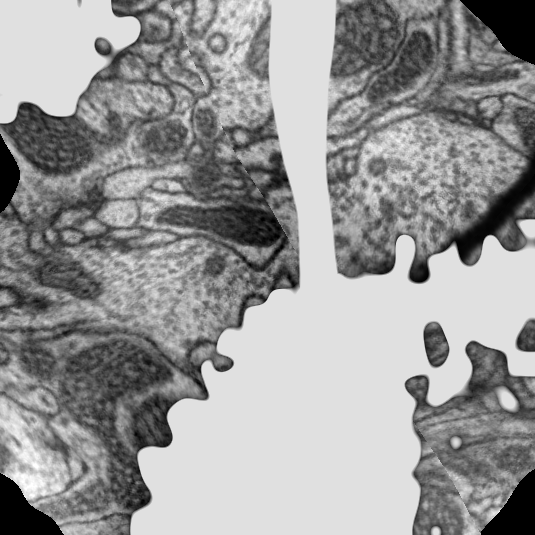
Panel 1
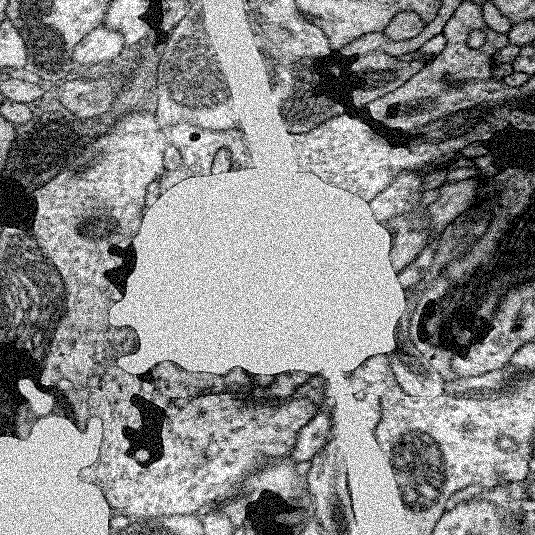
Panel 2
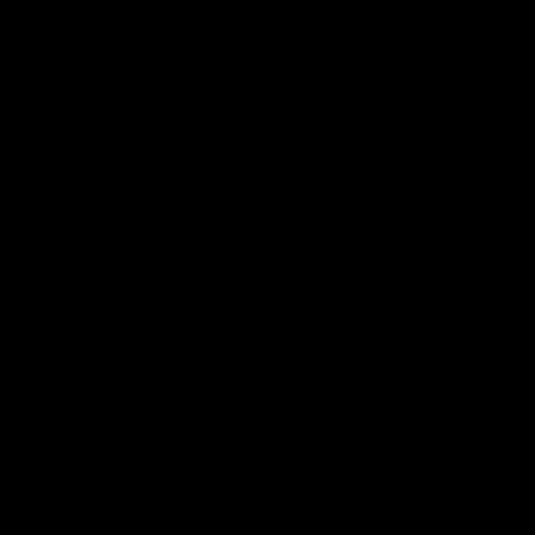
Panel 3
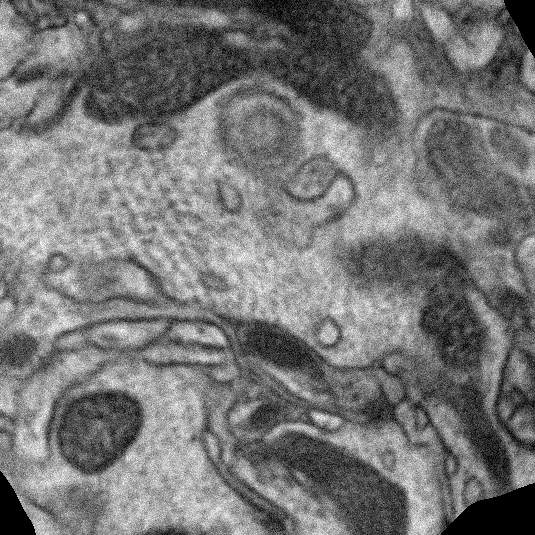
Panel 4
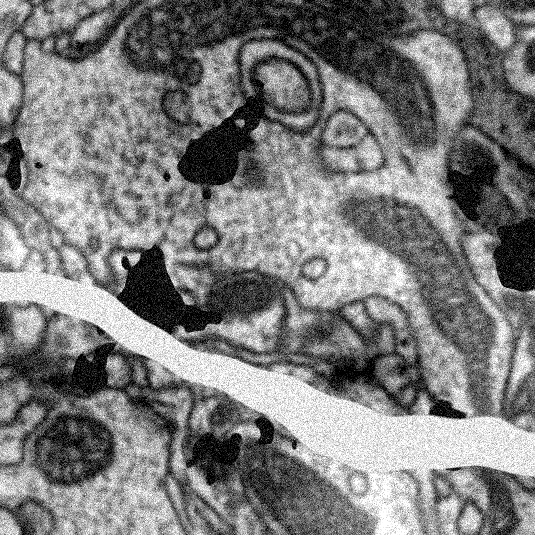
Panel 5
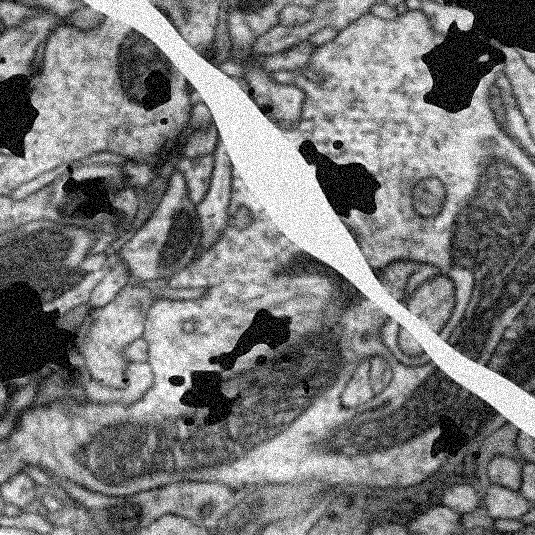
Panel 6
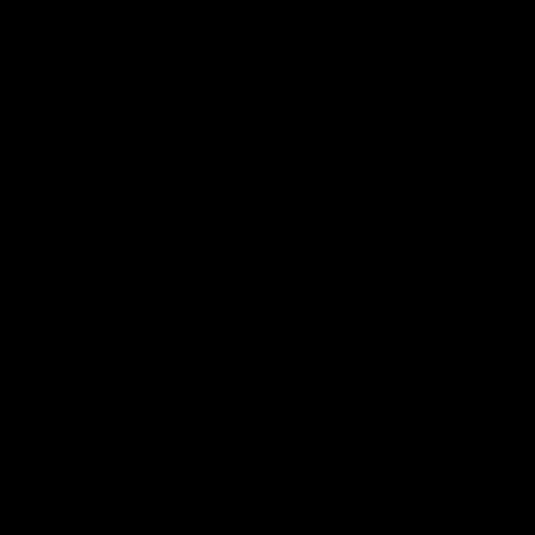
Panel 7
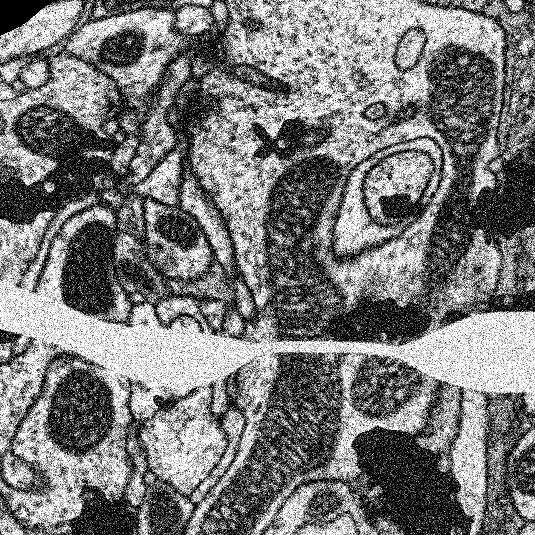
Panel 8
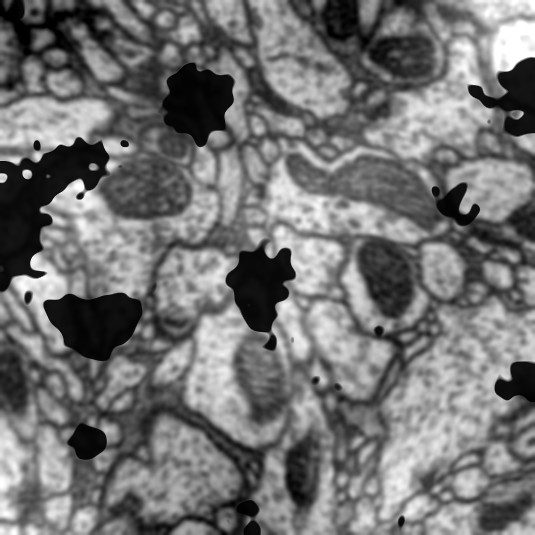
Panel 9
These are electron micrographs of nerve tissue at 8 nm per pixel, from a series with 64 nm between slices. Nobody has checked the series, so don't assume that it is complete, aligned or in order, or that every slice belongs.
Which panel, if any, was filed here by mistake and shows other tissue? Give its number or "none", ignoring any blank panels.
9

